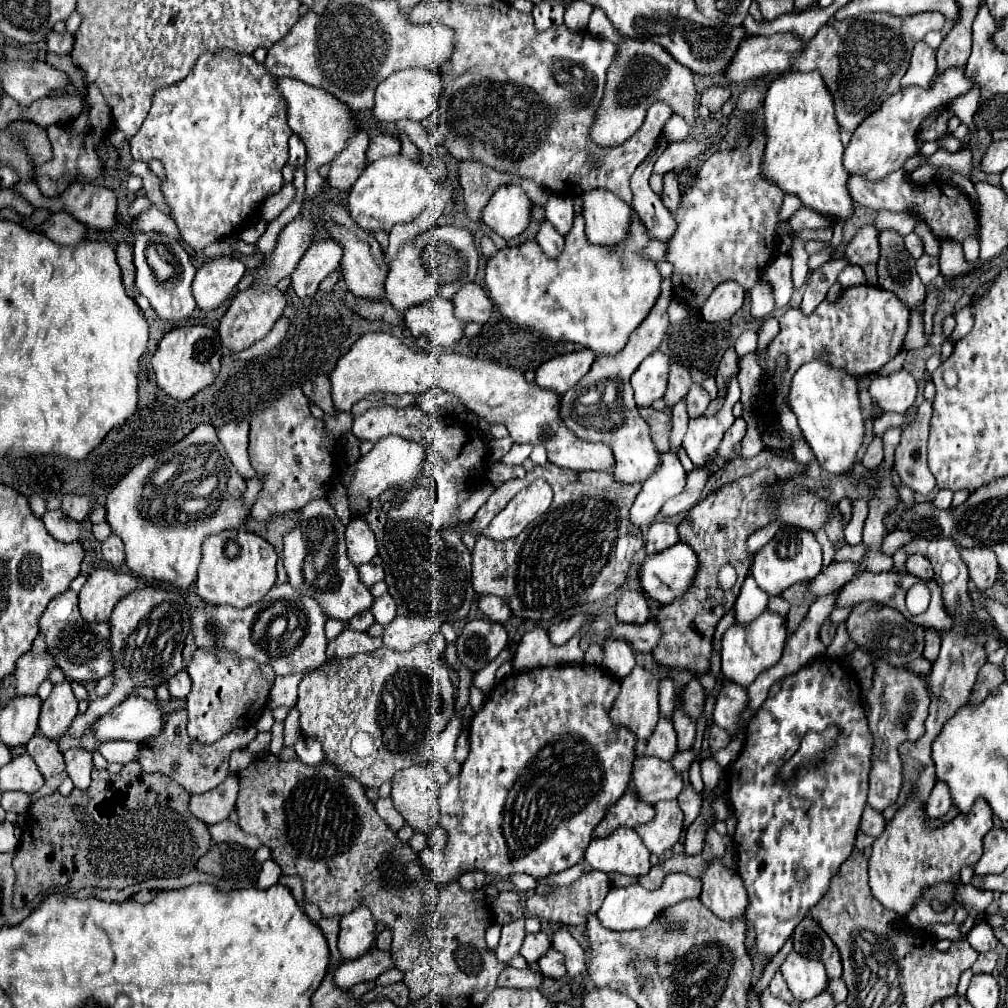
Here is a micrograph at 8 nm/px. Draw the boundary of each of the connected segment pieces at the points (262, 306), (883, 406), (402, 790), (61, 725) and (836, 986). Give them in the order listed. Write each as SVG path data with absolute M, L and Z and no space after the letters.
M255 285L245 291L239 291L231 299L231 305L219 325L219 337L221 337L223 347L227 347L231 353L239 353L251 347L255 341L263 339L271 331L275 321L281 317L283 309L285 309L285 295L277 289L265 289L261 285Z
M905 369L887 377L875 375L869 387L869 395L881 413L905 415L905 411L909 411L915 401L917 383Z
M411 765L395 773L391 781L391 799L395 809L403 815L403 819L425 835L431 833L433 825L439 821L439 793L441 785L429 777L425 767Z
M69 681L55 685L49 699L43 701L39 715L39 729L45 737L57 741L67 735L75 715L77 715L77 699L71 691Z
M843 979L831 981L831 983L829 983L829 989L831 989L831 993L833 993L833 997L835 997L837 1003L841 1003L841 1001L847 999L847 985L845 985Z

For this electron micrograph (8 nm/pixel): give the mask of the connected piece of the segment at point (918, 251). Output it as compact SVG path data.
M909 233L905 237L905 245L907 245L907 251L911 253L911 257L919 259L923 255L923 243L921 243L921 239L915 233Z

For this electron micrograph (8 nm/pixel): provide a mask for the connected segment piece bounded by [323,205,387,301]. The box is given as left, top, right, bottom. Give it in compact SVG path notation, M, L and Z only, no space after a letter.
M327 205L325 207L325 219L323 219L325 227L333 233L333 239L343 247L343 261L341 261L341 269L343 269L343 279L347 289L355 295L355 297L363 297L363 299L375 299L375 301L383 301L385 299L385 277L387 277L387 263L383 259L383 251L379 247L379 243L375 241L375 237L363 229L359 229L351 217L347 207L335 207L335 205Z

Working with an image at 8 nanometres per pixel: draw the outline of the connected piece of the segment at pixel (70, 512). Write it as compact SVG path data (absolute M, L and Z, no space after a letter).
M63 495L61 497L61 511L67 513L67 517L75 521L83 521L89 515L91 499L81 497L81 495Z

